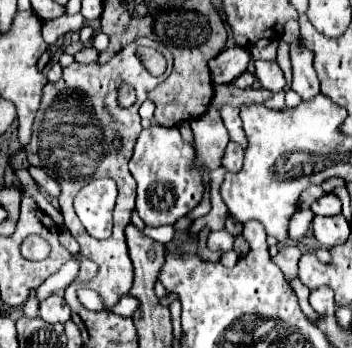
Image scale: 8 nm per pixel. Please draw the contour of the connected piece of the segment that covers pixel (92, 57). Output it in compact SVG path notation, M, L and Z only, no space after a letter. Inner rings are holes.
M84 47L74 55L76 63L94 63L98 59L98 51L94 51L92 47Z

